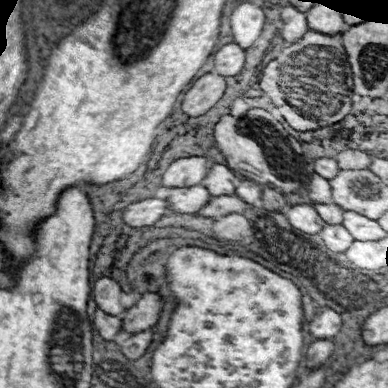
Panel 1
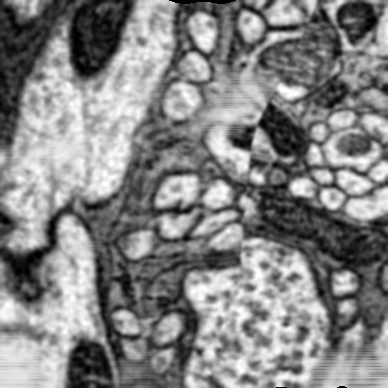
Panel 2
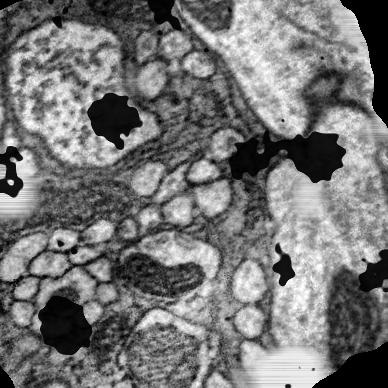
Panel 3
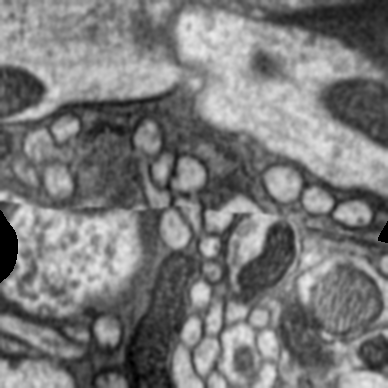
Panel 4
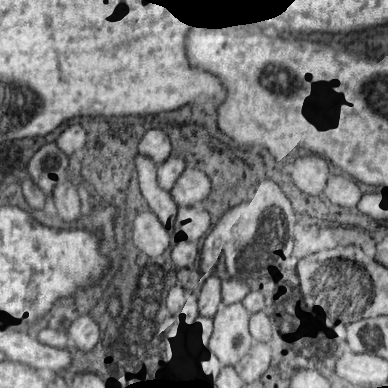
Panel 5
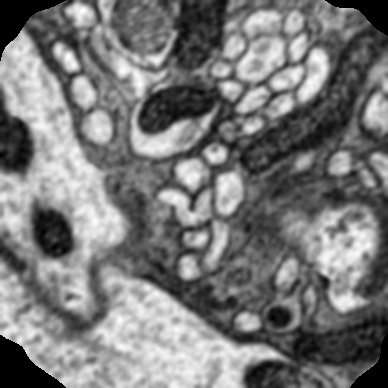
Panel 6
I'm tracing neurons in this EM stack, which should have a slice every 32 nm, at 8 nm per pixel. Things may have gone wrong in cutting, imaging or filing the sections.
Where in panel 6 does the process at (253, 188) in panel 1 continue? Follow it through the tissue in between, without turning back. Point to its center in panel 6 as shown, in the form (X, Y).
(215, 152)

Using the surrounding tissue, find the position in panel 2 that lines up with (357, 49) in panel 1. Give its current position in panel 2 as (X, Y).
(335, 12)

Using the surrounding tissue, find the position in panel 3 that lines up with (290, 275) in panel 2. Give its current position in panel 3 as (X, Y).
(68, 146)

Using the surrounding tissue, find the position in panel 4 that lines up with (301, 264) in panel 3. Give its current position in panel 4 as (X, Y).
(289, 128)

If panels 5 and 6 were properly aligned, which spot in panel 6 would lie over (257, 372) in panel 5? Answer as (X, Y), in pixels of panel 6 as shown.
(267, 11)

